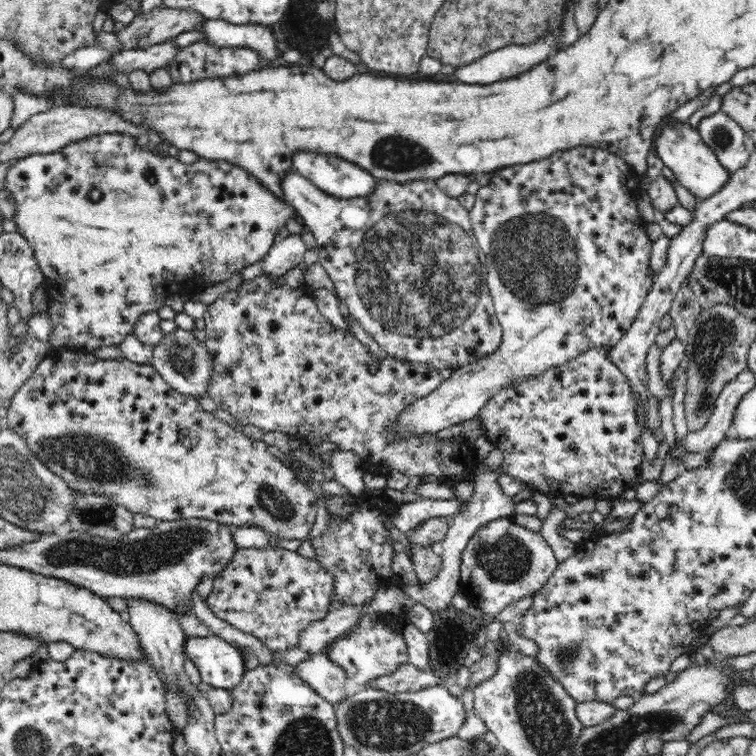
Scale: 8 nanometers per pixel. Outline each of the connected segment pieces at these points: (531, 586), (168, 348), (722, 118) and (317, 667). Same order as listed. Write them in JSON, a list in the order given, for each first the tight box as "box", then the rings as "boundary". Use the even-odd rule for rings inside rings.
[{"box":[459,517,558,652],"boundary":[[[500,517],[478,528],[463,548],[459,566],[461,591],[483,612],[474,648],[483,652],[490,620],[506,606],[537,593],[557,566],[558,560],[540,532],[518,525],[513,517]]]},{"box":[151,328,212,396],"boundary":[[[176,328],[174,332],[164,335],[153,347],[151,365],[157,373],[174,390],[186,396],[204,396],[208,392],[210,376],[212,376],[212,357],[208,354],[205,343],[198,341],[192,331]]]},{"box":[697,112,755,174],"boundary":[[[720,112],[704,116],[697,130],[730,174],[746,167],[755,144],[732,117]]]},{"box":[290,654,347,705],"boundary":[[[313,654],[290,673],[304,680],[328,703],[335,705],[347,698],[346,672],[338,664],[332,663],[328,655]]]}]

